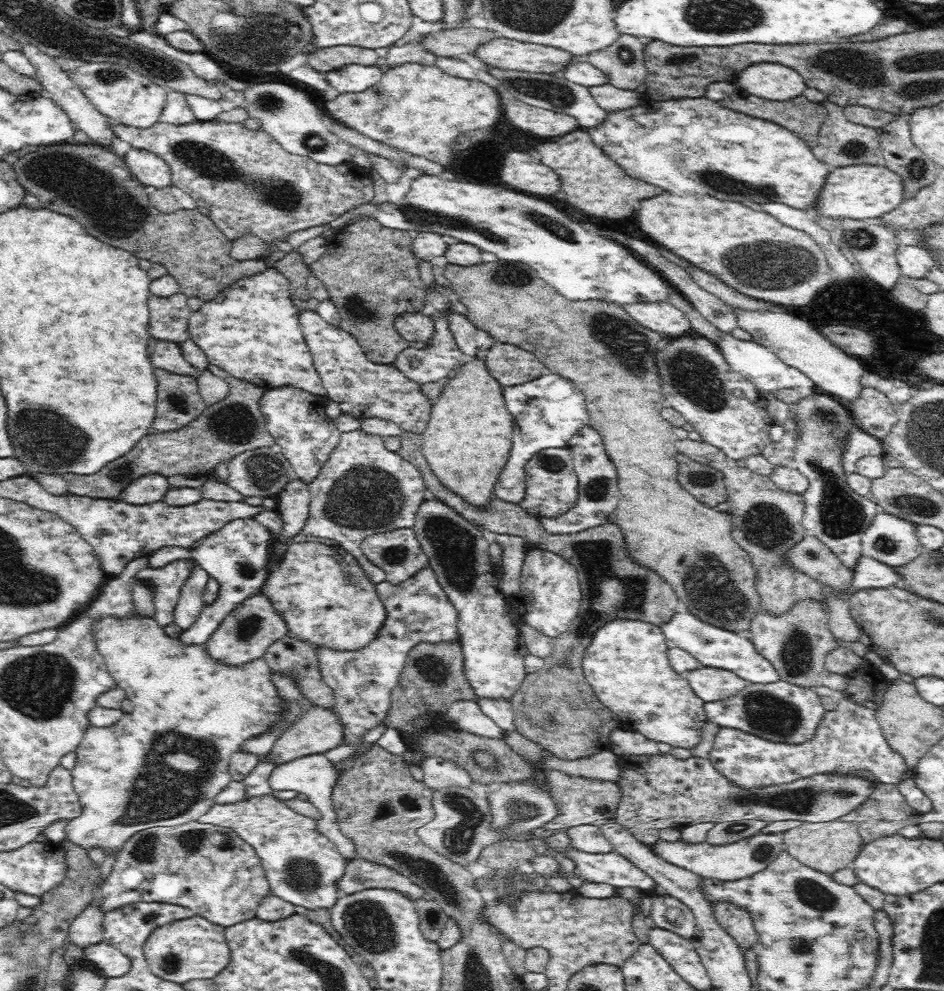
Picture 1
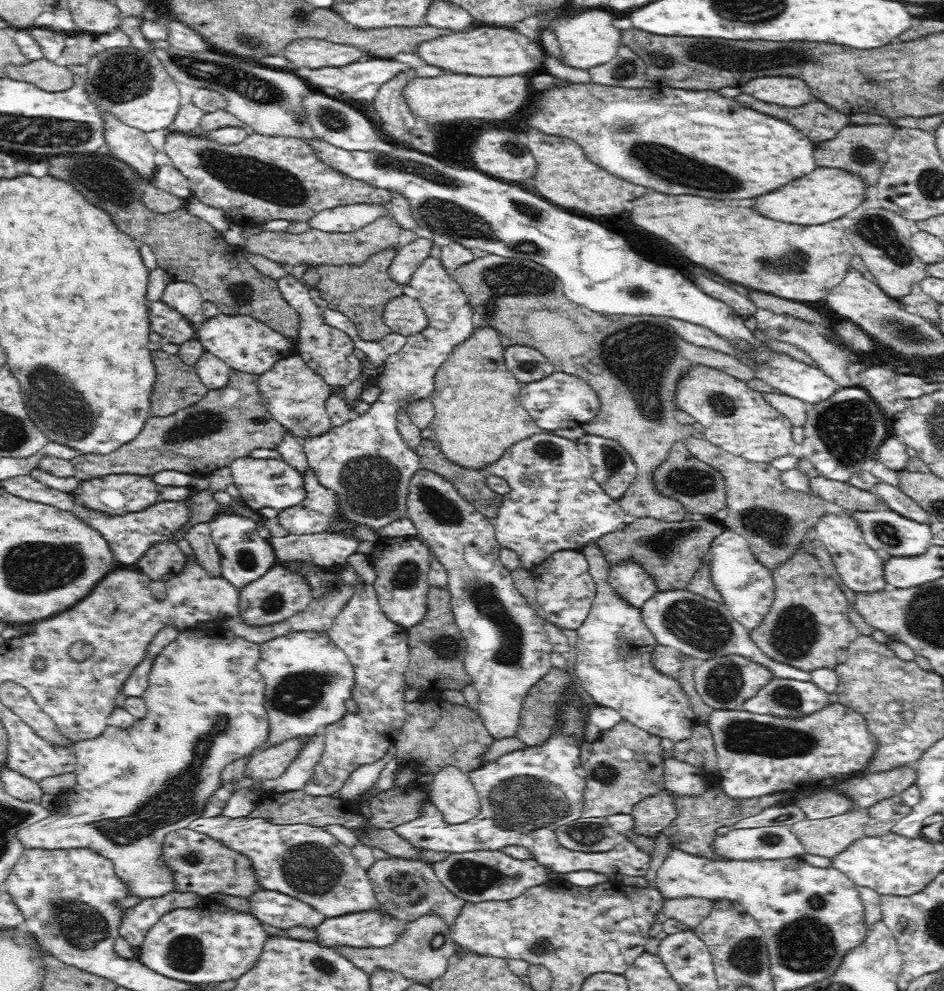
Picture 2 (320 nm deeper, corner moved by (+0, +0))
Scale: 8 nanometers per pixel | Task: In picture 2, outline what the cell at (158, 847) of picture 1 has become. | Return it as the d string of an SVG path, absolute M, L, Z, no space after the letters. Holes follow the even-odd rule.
M190 828L169 832L161 850L162 862L173 869L173 886L178 892L194 892L203 898L214 892L248 898L261 889L255 877L255 868L247 856L204 833Z

